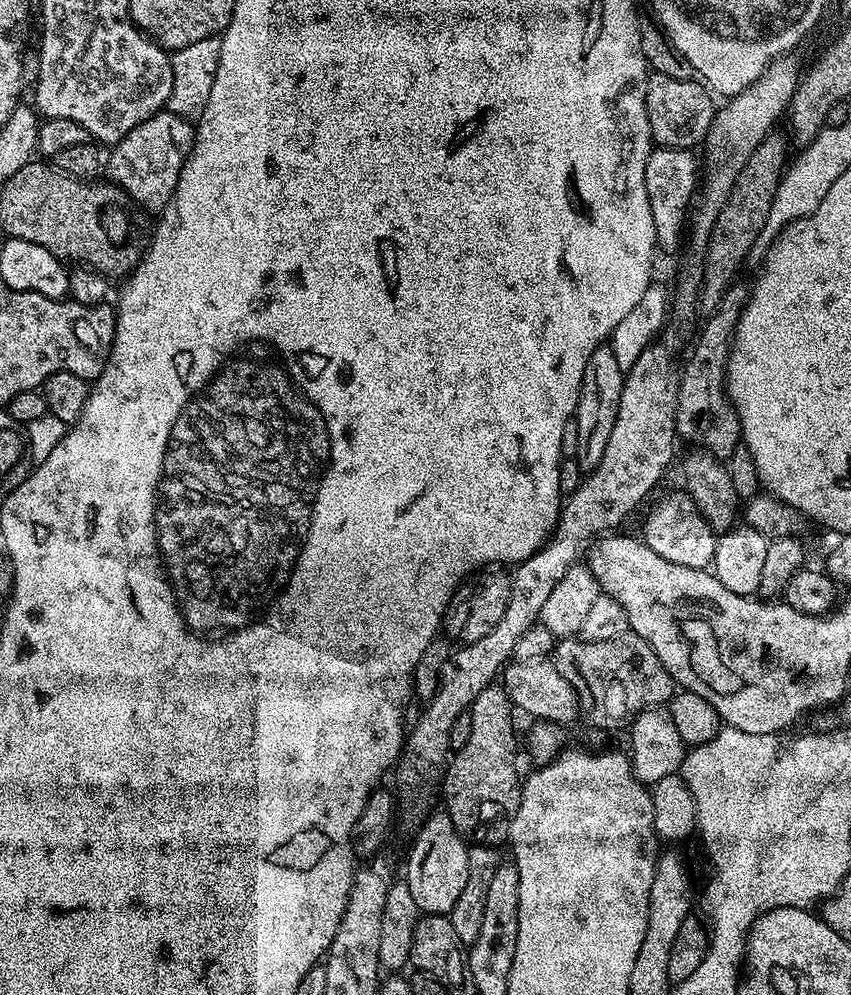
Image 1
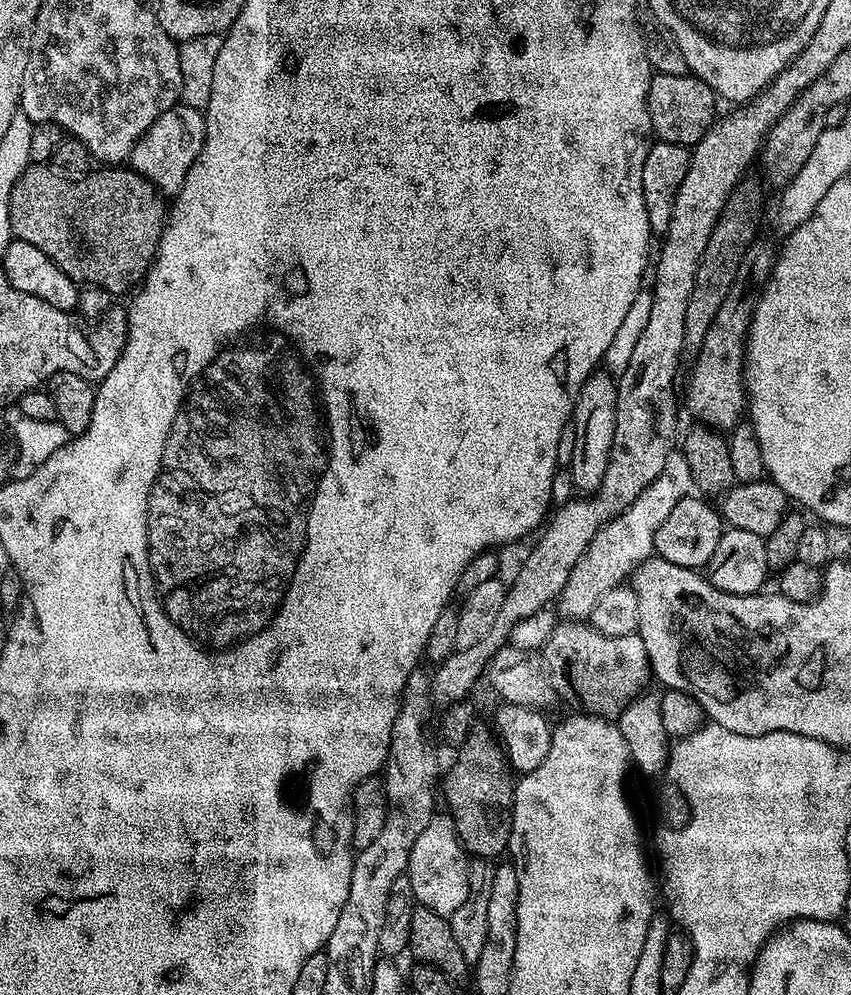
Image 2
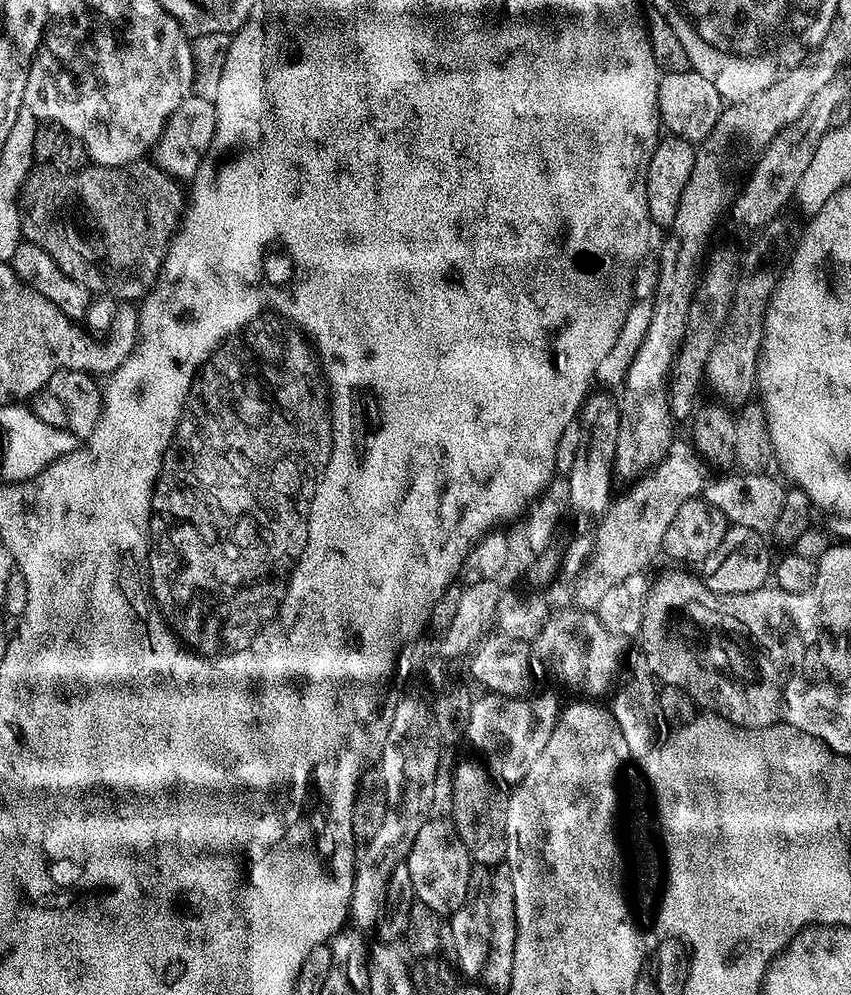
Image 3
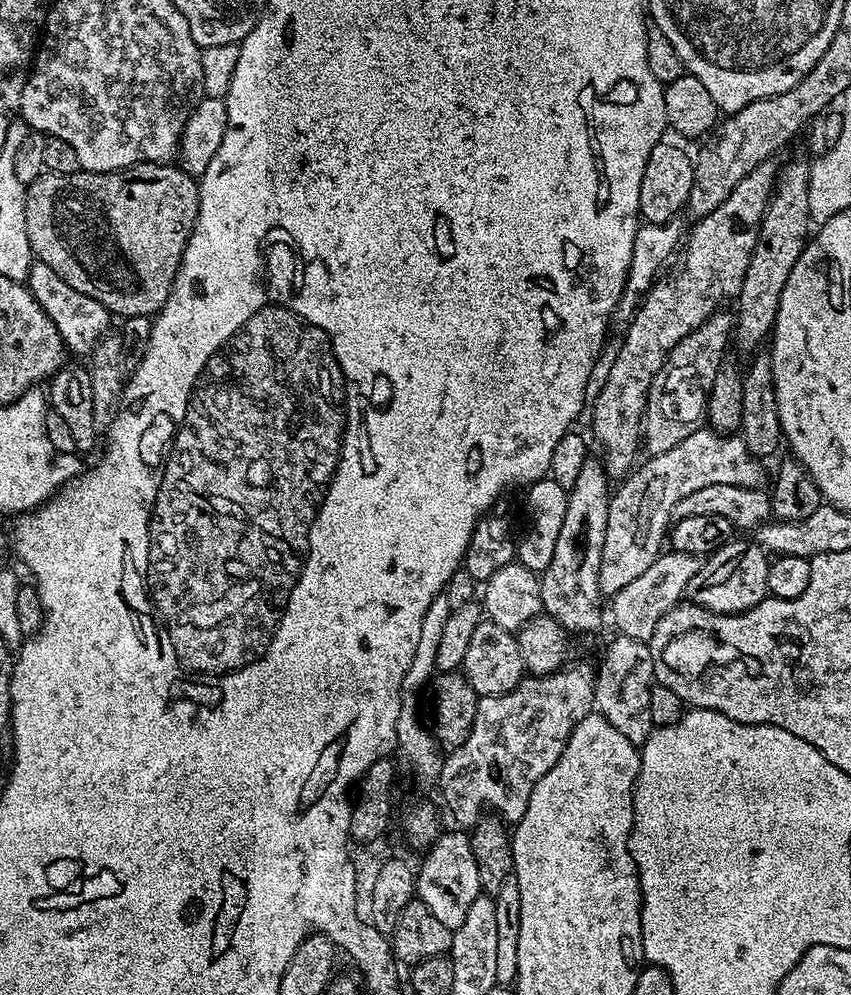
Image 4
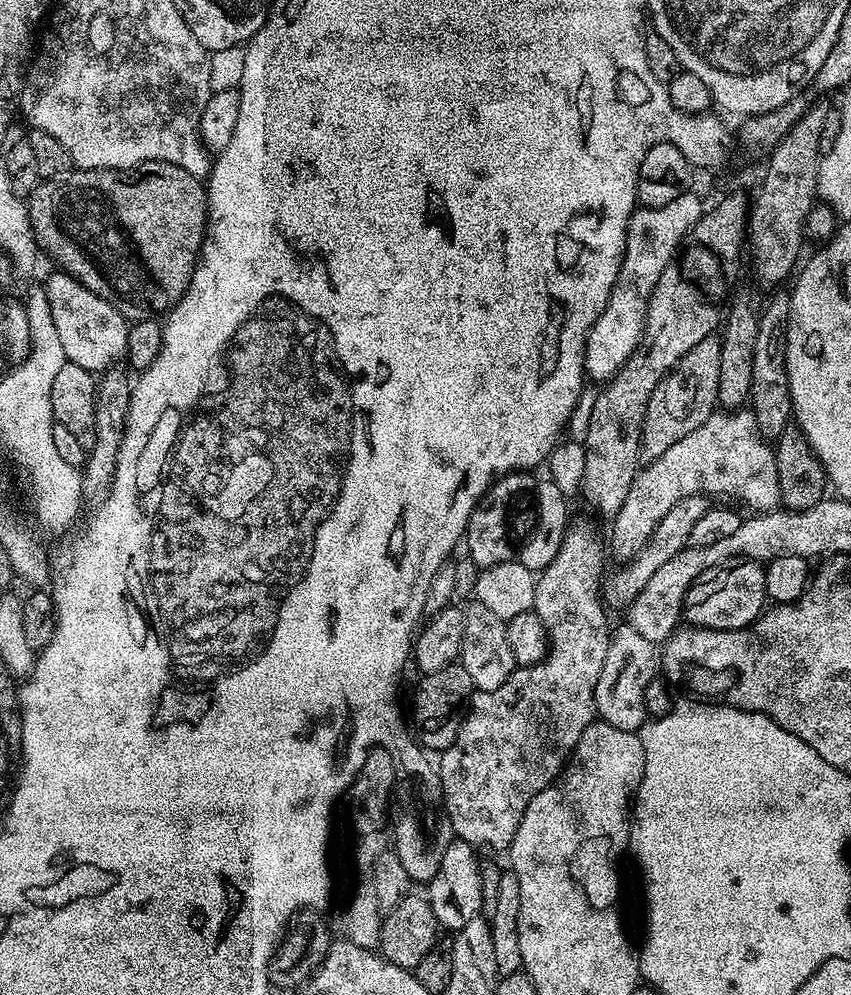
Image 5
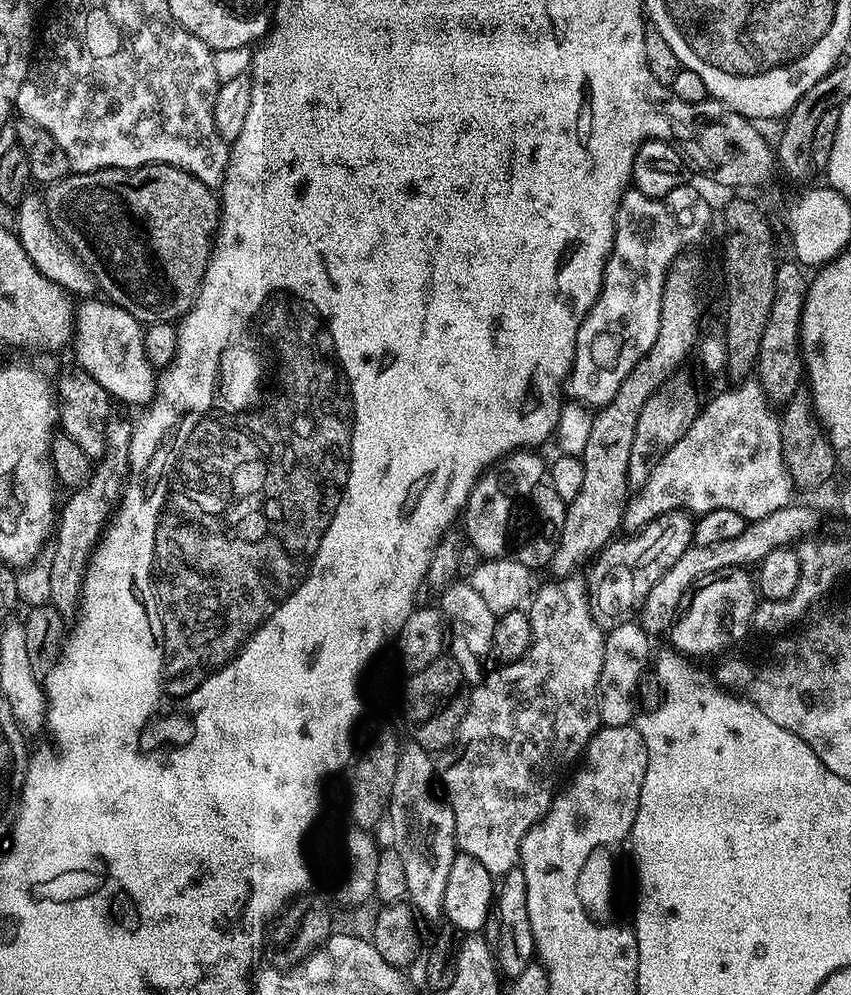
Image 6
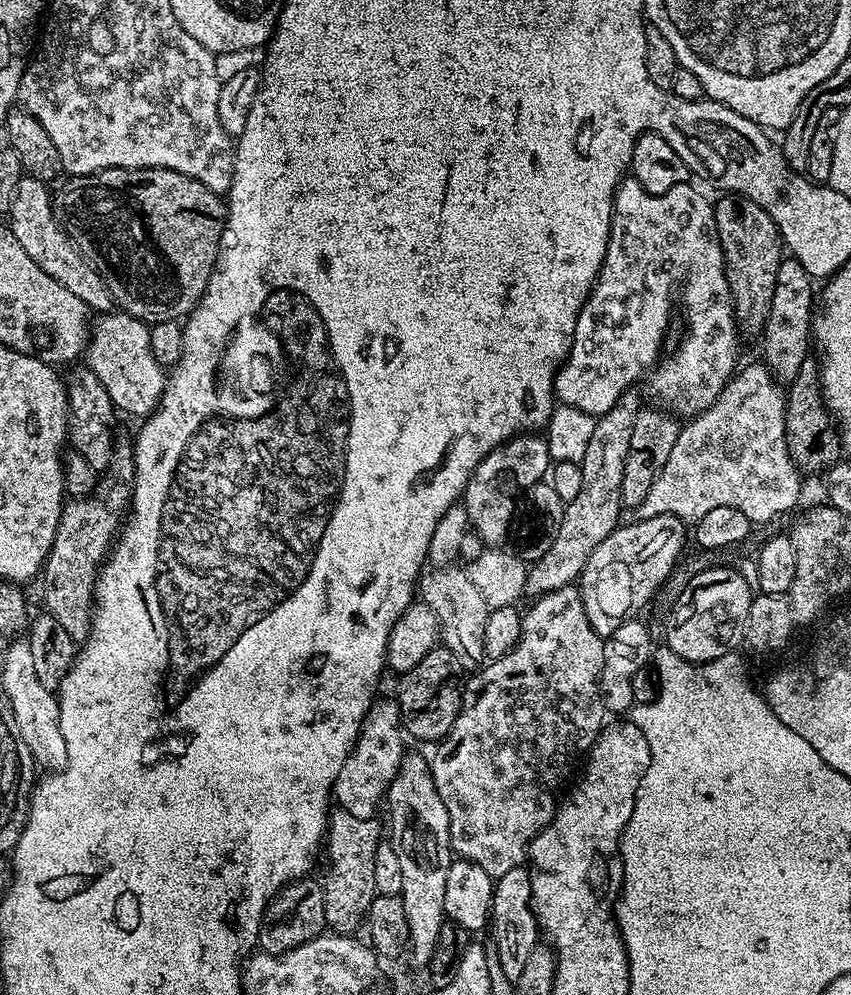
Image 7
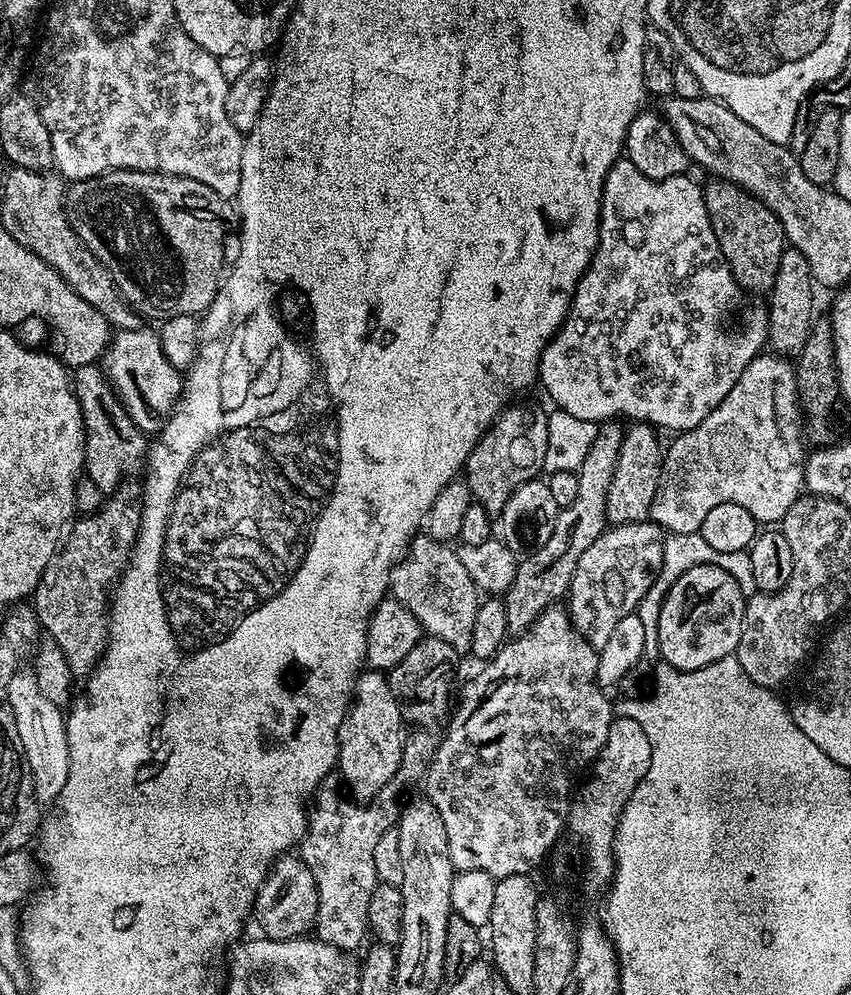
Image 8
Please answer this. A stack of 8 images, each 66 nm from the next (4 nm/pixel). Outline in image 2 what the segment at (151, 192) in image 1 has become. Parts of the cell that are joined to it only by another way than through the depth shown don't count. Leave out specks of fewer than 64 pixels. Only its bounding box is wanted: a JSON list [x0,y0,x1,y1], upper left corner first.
[130,104,206,193]

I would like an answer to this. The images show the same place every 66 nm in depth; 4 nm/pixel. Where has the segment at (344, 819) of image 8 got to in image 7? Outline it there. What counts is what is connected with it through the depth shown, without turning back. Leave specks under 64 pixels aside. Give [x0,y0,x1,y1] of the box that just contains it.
[322,810,382,934]

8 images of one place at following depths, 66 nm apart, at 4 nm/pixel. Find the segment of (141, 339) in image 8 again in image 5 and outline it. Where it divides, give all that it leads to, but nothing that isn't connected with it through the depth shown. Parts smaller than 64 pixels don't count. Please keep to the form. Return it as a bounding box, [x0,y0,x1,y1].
[42,270,129,374]

